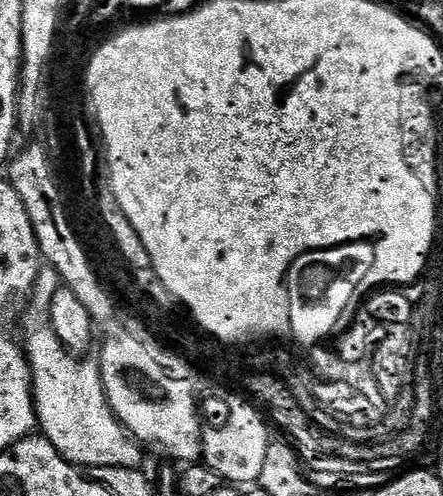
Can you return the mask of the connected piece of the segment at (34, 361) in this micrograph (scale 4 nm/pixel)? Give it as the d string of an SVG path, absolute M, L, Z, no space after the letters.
M49 323L38 324L24 336L26 359L30 361L32 383L34 385L34 408L38 412L41 435L50 441L52 446L67 462L82 470L93 470L104 466L117 468L142 468L143 445L129 435L126 427L114 417L114 412L106 403L106 391L102 385L102 370L97 363L79 358L61 344Z

